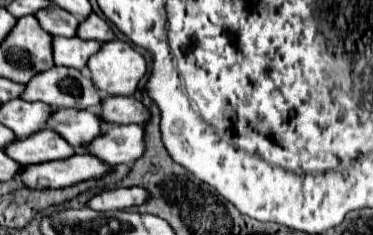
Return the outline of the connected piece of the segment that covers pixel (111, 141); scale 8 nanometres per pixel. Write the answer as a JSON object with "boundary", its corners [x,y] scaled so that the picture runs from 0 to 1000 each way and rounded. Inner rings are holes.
{"boundary":[[[330,528],[330,536],[287,536],[287,562],[276,562],[276,579],[265,579],[265,596],[255,596],[255,613],[244,613],[244,630],[228,630],[223,647],[244,655],[244,664],[265,664],[282,698],[351,698],[362,689],[378,655],[383,655],[383,536],[367,528]]]}

